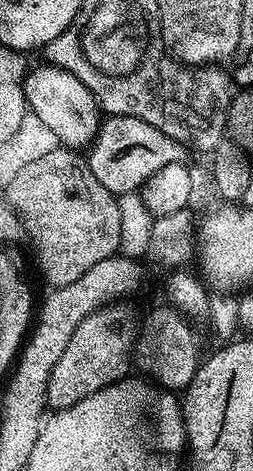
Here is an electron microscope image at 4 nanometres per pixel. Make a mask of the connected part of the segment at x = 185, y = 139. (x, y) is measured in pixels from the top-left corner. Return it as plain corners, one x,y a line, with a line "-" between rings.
131,114
113,115
104,125
100,143
96,145
96,176
102,183
109,184
106,185
109,189
120,190
148,164
167,164
182,174
199,168
201,171
206,164
206,146
195,136
193,131
160,128

